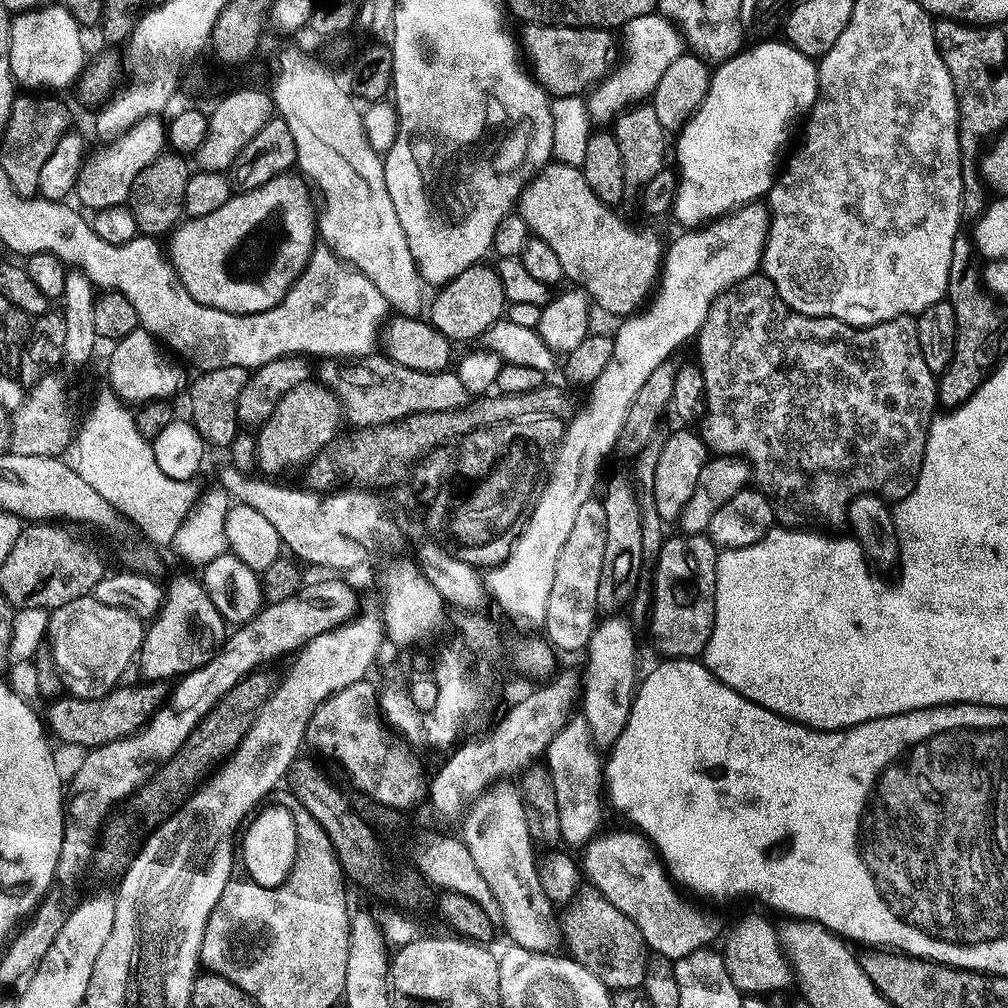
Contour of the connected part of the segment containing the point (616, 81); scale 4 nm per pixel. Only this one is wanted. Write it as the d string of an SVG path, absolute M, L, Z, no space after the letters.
M655 13L628 23L622 30L622 46L626 48L626 60L622 60L611 76L593 89L587 99L590 117L598 126L611 125L627 108L649 101L655 95L663 75L688 50L687 41L680 29L669 18Z

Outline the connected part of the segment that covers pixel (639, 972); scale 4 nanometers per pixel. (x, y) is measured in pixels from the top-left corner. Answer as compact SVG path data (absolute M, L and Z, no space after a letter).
M595 890L581 895L563 909L562 940L567 955L597 976L613 993L643 989L650 949L630 917L616 909Z

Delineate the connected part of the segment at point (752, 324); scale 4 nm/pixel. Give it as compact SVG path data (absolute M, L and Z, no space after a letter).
M757 274L715 300L708 311L704 329L699 334L699 344L698 367L704 375L706 397L702 439L717 457L739 458L752 469L755 487L772 501L777 521L783 527L793 530L832 530L828 528L845 527L849 523L848 512L860 496L879 496L885 502L910 498L924 465L932 421L938 415L938 377L930 370L930 366L926 366L926 358L918 340L918 326L913 317L903 316L901 320L891 320L873 328L851 328L830 318L810 318L787 308L777 296L771 280Z

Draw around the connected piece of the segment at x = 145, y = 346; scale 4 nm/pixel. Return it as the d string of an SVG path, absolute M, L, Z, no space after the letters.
M143 330L130 334L130 338L119 341L108 364L108 376L113 390L128 406L143 406L157 402L168 402L184 388L184 372L179 363L171 364L164 355L165 349L159 340Z

